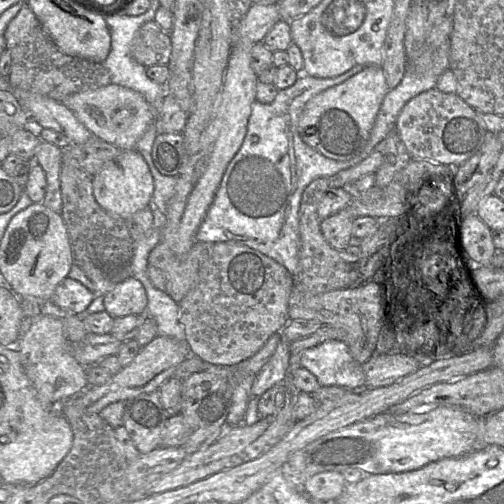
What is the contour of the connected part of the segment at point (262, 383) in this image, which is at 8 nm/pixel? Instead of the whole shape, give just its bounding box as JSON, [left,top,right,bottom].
[250,341,291,399]

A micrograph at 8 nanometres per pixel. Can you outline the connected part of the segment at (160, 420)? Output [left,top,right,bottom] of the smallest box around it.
[123,389,168,454]

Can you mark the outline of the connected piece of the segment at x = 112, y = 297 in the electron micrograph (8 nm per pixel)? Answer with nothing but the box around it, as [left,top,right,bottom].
[104,276,148,318]

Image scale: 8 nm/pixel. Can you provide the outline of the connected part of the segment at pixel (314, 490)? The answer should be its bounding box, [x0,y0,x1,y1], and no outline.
[302,471,345,503]

